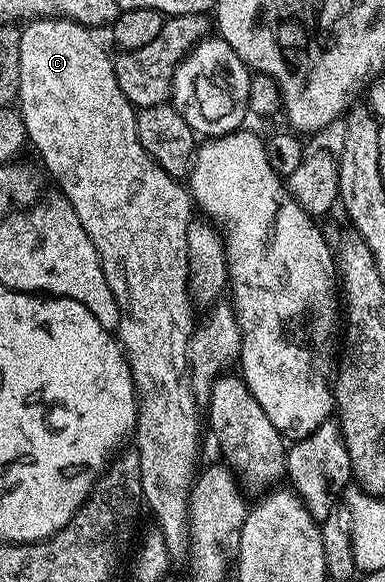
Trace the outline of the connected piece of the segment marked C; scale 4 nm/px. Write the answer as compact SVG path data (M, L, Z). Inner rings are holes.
M38 17L24 24L19 41L19 89L16 102L21 103L19 114L25 133L31 147L41 154L41 163L49 170L49 175L61 186L60 194L75 209L75 217L79 217L79 225L91 237L91 245L95 245L97 256L103 269L103 277L107 277L107 285L111 285L111 293L121 310L121 320L115 332L121 348L125 350L125 359L129 362L133 384L137 390L137 426L135 428L135 450L137 453L137 474L141 477L141 498L144 506L153 510L157 518L156 526L166 542L167 553L170 560L181 561L189 558L189 490L193 488L193 480L199 474L199 462L197 454L201 451L201 427L203 431L203 415L197 412L199 402L193 396L192 385L189 384L188 345L195 328L195 308L193 300L189 298L189 286L187 285L187 229L191 222L189 207L191 208L191 196L178 180L172 179L148 155L139 141L137 132L138 108L129 103L123 97L123 91L119 89L117 78L113 72L114 60L93 40L94 32L90 28L74 23L72 19L64 17Z

